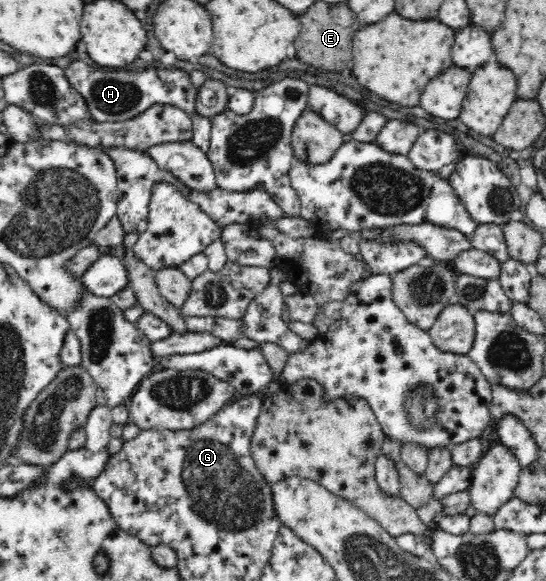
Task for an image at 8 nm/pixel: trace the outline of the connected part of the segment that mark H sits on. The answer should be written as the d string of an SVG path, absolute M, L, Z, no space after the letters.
M73 60L64 70L67 80L85 99L87 111L92 120L100 123L123 122L145 112L154 104L170 104L182 108L192 120L192 143L203 152L210 147L210 132L212 131L211 118L201 116L196 109L198 88L189 79L190 73L177 68L161 68L157 70L151 66L143 72L119 72L119 70L97 70L87 66L87 62Z

